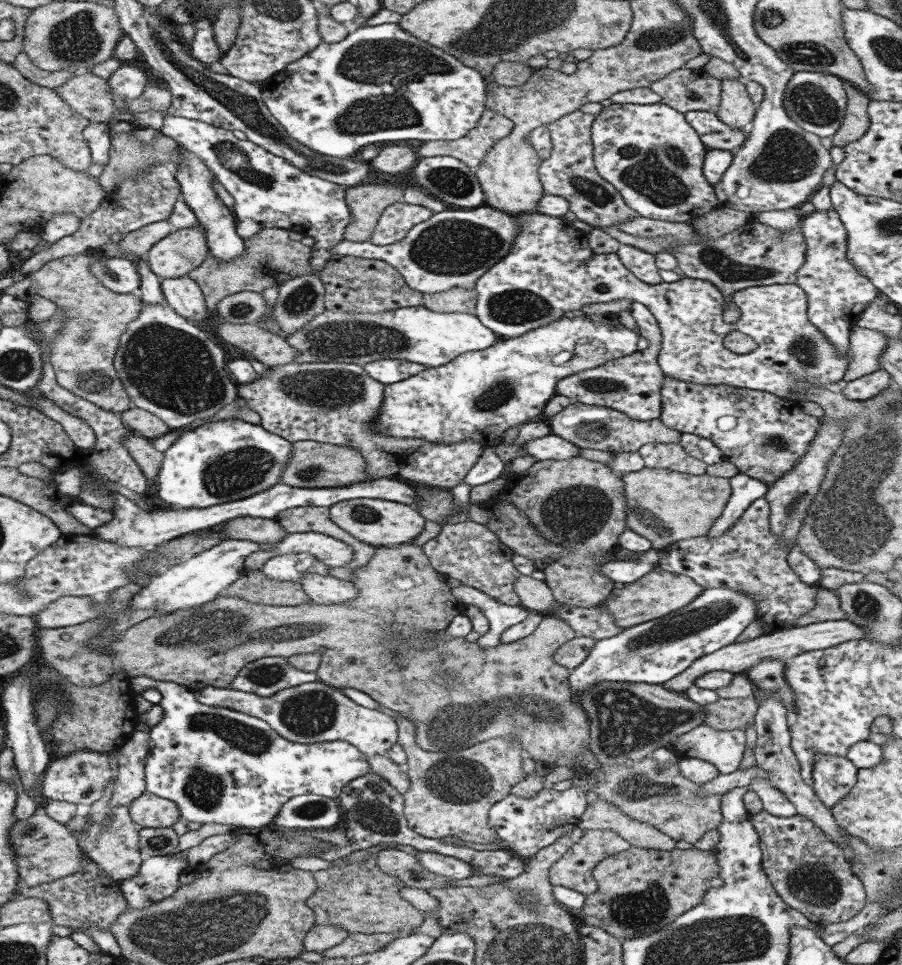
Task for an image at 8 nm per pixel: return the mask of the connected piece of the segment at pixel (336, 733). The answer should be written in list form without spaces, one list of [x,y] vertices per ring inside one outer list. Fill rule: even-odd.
[[[320,680],[285,688],[267,697],[216,687],[204,687],[194,693],[196,700],[206,706],[229,708],[255,716],[267,722],[272,730],[286,740],[300,744],[344,740],[367,756],[385,756],[388,750],[397,743],[398,727],[393,716],[356,704],[341,689]]]

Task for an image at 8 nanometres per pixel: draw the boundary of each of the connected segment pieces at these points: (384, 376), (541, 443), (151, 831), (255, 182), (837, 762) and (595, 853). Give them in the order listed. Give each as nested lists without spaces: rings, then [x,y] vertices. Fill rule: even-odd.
[[[378,360],[364,364],[364,371],[374,380],[386,385],[395,384],[406,380],[409,376],[414,376],[419,372],[428,370],[428,367],[406,360]]]
[[[549,432],[549,434],[542,438],[527,442],[524,449],[528,455],[535,457],[537,461],[542,461],[568,460],[580,457],[581,448]]]
[[[140,828],[139,851],[146,856],[164,856],[176,853],[179,837],[170,828]]]
[[[164,116],[164,124],[159,131],[173,138],[178,146],[186,147],[189,151],[198,155],[204,161],[204,164],[207,164],[209,171],[215,176],[215,180],[232,195],[235,203],[231,210],[236,218],[236,232],[239,237],[251,239],[251,236],[259,233],[261,228],[272,227],[286,229],[287,231],[294,230],[294,232],[312,237],[316,242],[310,247],[310,273],[313,270],[319,270],[321,276],[327,262],[335,258],[335,255],[331,253],[331,248],[344,240],[342,234],[344,234],[344,228],[351,219],[351,212],[345,199],[345,187],[322,178],[310,176],[287,160],[264,150],[248,139],[240,140],[232,131],[205,124],[200,120]]]
[[[818,755],[813,766],[813,789],[822,804],[831,810],[857,781],[859,768],[845,756]]]
[[[585,830],[580,841],[577,841],[576,844],[551,867],[549,882],[555,889],[566,887],[588,896],[598,888],[598,884],[593,878],[593,871],[596,864],[599,864],[601,860],[609,856],[624,852],[628,850],[628,848],[631,848],[631,845],[624,840],[624,838],[617,836],[616,832],[612,832],[612,830]]]

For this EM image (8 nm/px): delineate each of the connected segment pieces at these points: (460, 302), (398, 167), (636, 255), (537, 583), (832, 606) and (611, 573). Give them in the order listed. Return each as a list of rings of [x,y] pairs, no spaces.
[[[462,287],[436,293],[422,293],[422,305],[434,312],[474,313],[477,305],[477,290],[466,291]]]
[[[389,145],[384,147],[369,163],[374,170],[386,174],[398,174],[412,168],[420,159],[412,146]]]
[[[621,245],[616,254],[619,256],[622,264],[628,267],[629,271],[642,282],[658,284],[663,281],[658,274],[653,254],[627,245]]]
[[[521,574],[516,579],[514,588],[519,597],[521,607],[545,616],[553,611],[554,602],[556,601],[553,592],[545,581]]]
[[[820,588],[814,601],[814,608],[808,614],[801,616],[796,626],[806,626],[827,620],[846,620],[848,615],[839,607],[839,602],[836,592]]]
[[[652,548],[643,553],[639,559],[620,559],[605,562],[599,568],[599,571],[603,575],[608,575],[614,583],[622,582],[622,584],[630,584],[657,568],[661,554],[663,554],[661,549]]]

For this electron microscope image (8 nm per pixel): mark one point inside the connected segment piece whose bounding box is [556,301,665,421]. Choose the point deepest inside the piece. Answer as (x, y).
(631, 385)

